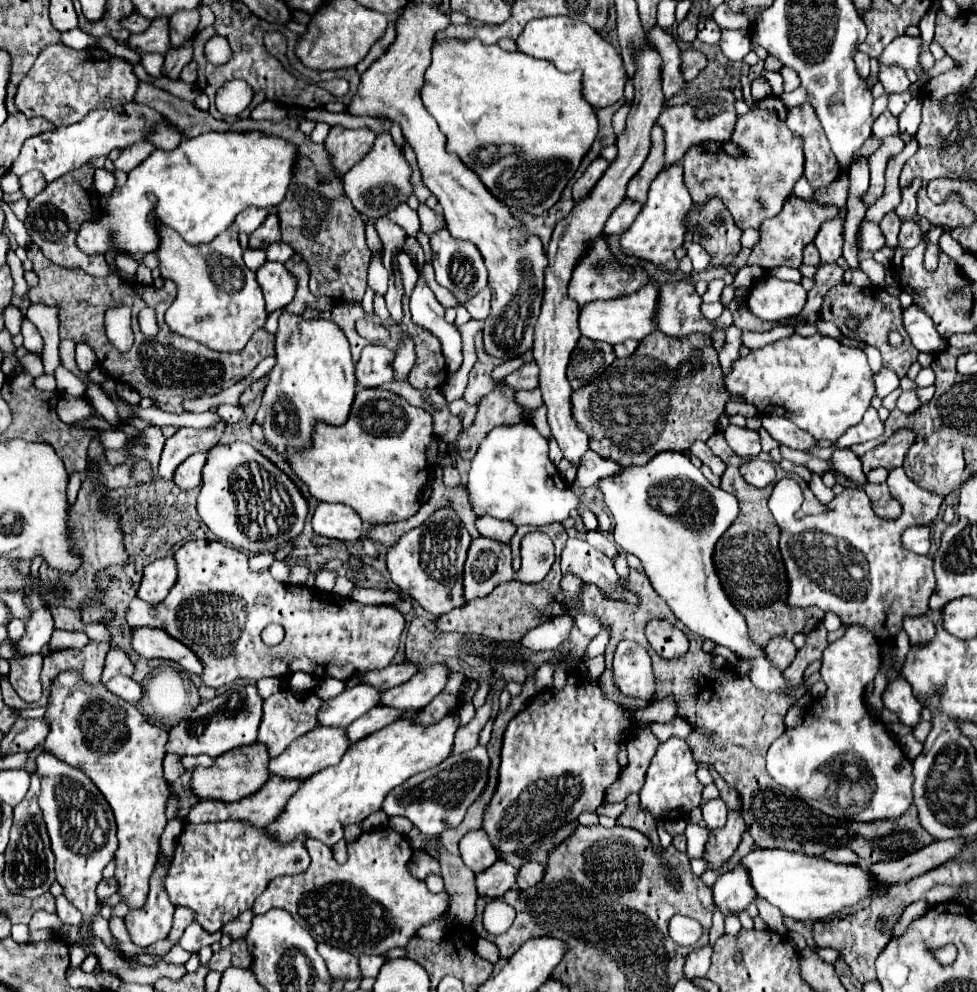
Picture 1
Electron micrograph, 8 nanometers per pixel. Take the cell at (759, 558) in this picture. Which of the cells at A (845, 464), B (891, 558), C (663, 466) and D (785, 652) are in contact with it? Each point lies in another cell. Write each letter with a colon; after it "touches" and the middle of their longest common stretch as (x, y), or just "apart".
A: apart
B: touches (786, 576)
C: touches (718, 575)
D: touches (776, 637)

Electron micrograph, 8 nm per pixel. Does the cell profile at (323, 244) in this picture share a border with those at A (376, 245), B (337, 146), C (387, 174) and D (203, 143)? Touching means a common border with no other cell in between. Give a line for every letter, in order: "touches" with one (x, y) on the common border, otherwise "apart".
A: touches (366, 241)
B: touches (331, 160)
C: touches (350, 199)
D: touches (286, 142)

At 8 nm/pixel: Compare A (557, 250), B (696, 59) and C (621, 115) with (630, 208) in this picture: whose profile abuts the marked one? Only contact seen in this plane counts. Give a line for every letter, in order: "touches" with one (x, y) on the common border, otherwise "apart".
A: touches (611, 213)
B: apart
C: apart

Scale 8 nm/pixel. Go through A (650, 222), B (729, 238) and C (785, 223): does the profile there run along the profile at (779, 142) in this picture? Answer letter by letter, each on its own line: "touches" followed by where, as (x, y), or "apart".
A: touches (685, 185)
B: touches (725, 207)
C: touches (777, 214)

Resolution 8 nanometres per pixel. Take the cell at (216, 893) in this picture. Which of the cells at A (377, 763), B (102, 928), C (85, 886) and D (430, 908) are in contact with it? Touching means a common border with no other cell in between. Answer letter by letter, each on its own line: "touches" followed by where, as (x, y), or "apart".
A: touches (286, 841)
B: apart
C: apart
D: touches (287, 874)

